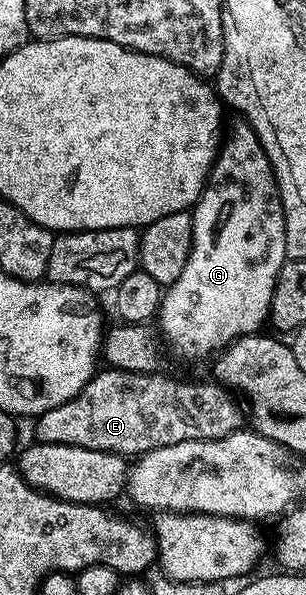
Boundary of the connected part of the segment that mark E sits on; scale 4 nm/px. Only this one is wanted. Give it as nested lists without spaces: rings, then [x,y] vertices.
[[[110,366],[104,369],[104,372],[103,369],[96,371],[91,381],[69,402],[50,408],[34,421],[34,439],[38,443],[72,444],[89,450],[112,452],[124,458],[138,458],[144,452],[152,452],[161,446],[173,446],[177,442],[225,438],[244,427],[245,412],[240,401],[226,387],[218,383],[191,385],[169,380],[165,376],[159,376],[160,374],[122,372],[119,368]]]

